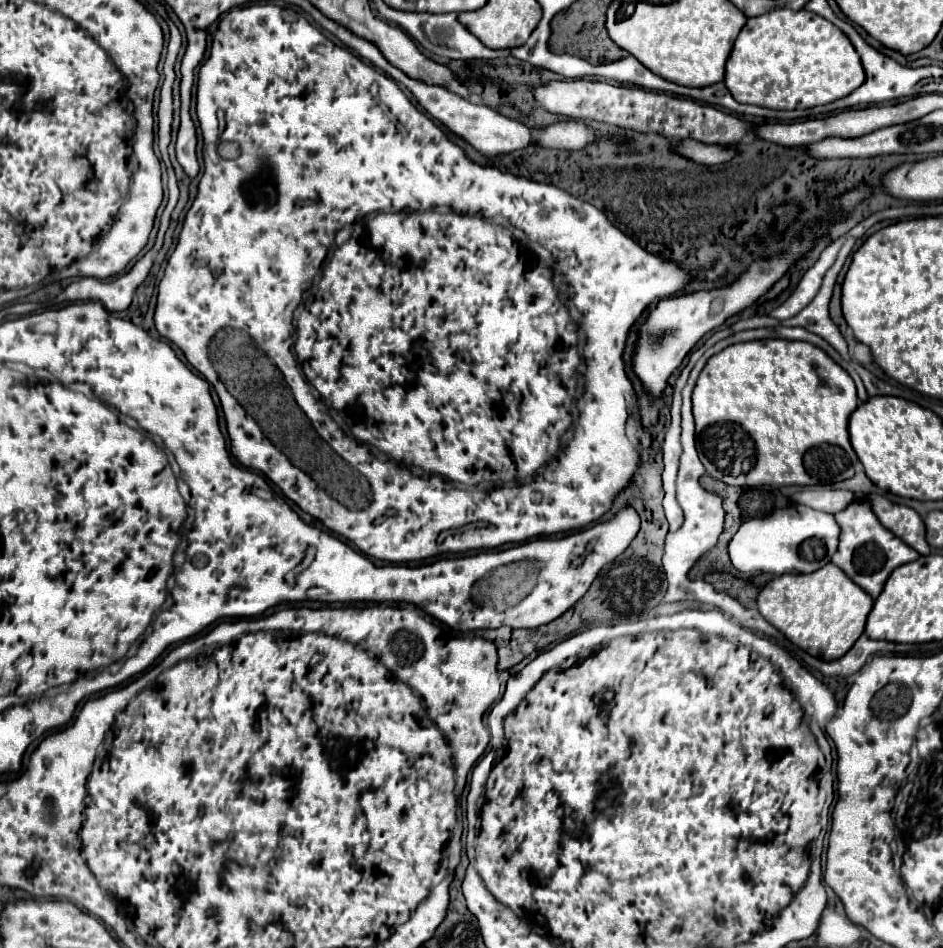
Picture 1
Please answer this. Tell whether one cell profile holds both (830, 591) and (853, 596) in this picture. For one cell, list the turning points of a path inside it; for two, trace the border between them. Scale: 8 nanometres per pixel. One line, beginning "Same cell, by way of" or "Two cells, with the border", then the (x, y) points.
Same cell, by way of (837, 591), (848, 604)

